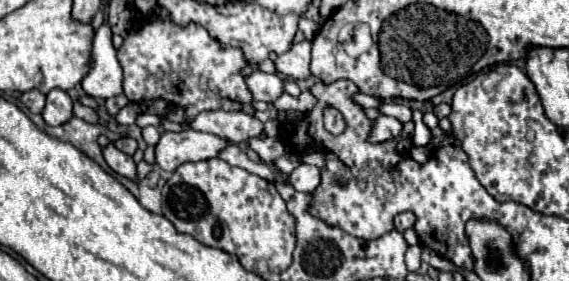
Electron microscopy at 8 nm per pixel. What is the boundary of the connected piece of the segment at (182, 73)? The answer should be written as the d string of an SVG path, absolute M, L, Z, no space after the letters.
M170 17L154 21L144 21L134 27L126 37L122 47L118 49L118 61L124 69L124 95L132 103L162 99L166 103L174 103L176 107L184 109L184 123L190 123L202 111L242 111L254 115L254 99L246 85L246 75L242 73L248 67L248 59L244 57L240 47L222 47L220 41L210 37L210 33L198 25L188 23L186 27L176 25Z

